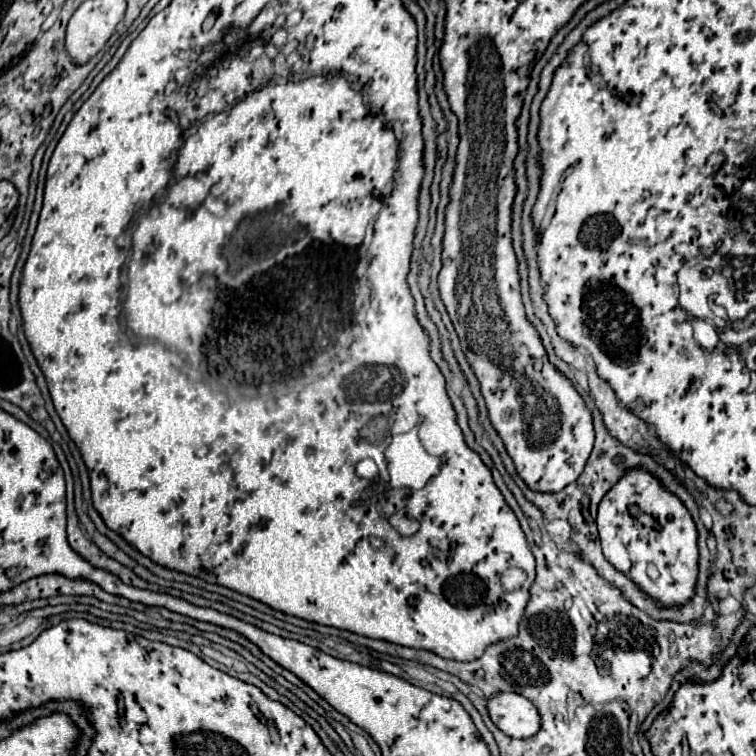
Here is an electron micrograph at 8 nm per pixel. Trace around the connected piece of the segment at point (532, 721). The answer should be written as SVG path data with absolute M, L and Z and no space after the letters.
M498 693L488 701L492 721L510 737L528 739L540 731L540 713L518 693Z

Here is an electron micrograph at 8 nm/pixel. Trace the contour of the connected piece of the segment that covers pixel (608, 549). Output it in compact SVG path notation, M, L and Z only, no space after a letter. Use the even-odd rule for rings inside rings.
M640 469L628 471L602 498L596 524L604 557L658 605L682 607L694 597L698 581L696 525L688 509L684 509L684 503L666 491L656 477ZM648 563L658 567L658 581L648 579Z

